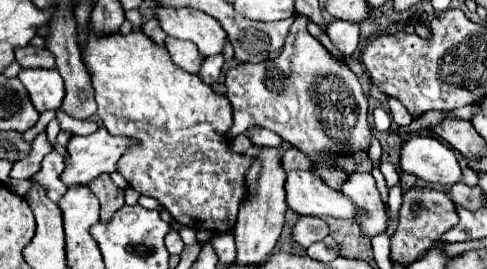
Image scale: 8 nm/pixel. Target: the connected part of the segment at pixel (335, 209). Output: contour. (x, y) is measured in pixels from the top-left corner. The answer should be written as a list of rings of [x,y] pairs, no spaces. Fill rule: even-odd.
[[[293,171],[287,173],[287,205],[295,209],[299,215],[313,217],[333,217],[349,223],[357,223],[361,209],[349,201],[341,191],[325,185],[321,177],[309,171]]]

